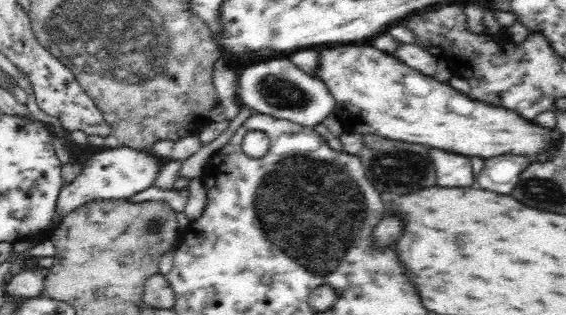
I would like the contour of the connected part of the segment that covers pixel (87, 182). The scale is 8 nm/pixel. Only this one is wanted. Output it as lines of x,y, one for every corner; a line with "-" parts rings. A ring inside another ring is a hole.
114,143
102,149
96,149
96,153
90,156
85,166
78,173
74,173
71,182
65,182
61,187
50,223
42,233
37,233
27,240
29,246
34,247
51,240
52,232
59,228
67,214
71,214
73,210
77,210
79,206
93,199
123,199
147,190
155,184
164,161
150,151
118,146

